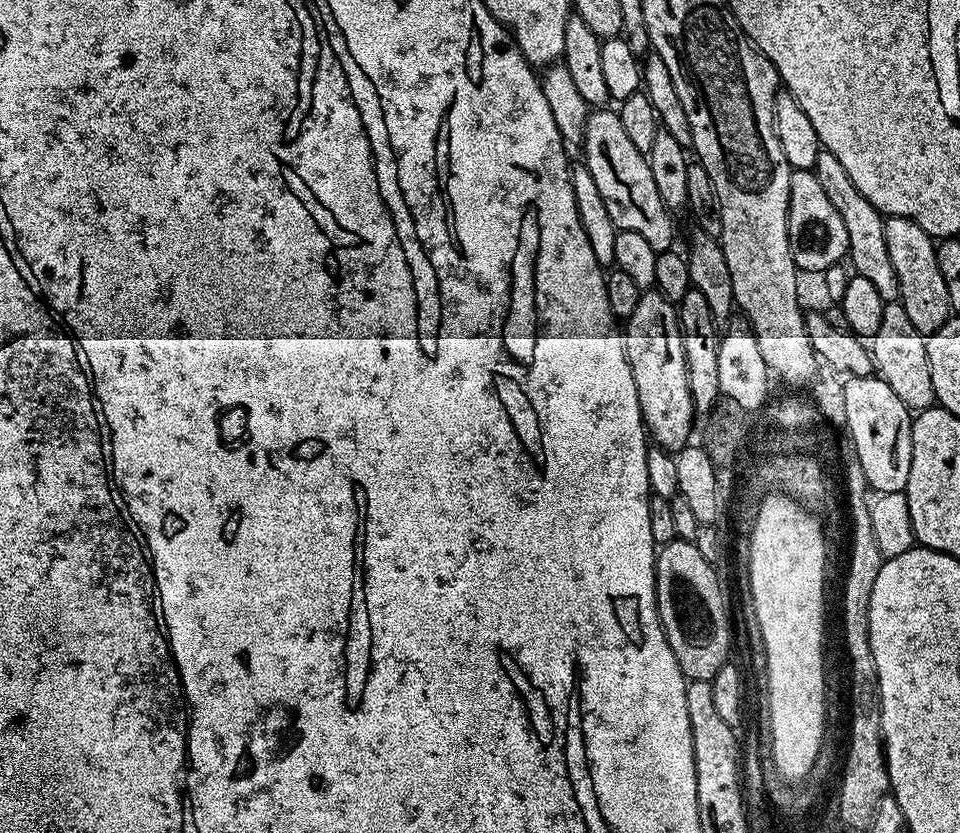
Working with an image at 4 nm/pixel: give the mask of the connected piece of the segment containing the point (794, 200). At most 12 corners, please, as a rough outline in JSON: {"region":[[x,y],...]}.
{"region":[[795,170],[788,245],[802,271],[848,254],[846,225],[815,171]]}

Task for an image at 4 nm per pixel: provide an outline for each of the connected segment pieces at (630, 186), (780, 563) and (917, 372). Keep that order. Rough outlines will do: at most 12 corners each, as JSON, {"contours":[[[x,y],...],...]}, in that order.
{"contours":[[[589,111],[583,163],[622,232],[657,253],[673,213],[619,111]],[[759,502],[749,590],[768,663],[772,764],[823,742],[824,529]],[[885,303],[875,375],[909,410],[936,404],[926,339]]]}

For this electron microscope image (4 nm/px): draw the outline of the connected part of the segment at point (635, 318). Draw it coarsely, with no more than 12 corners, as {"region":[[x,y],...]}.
{"region":[[645,291],[623,325],[647,435],[689,447],[677,305]]}

